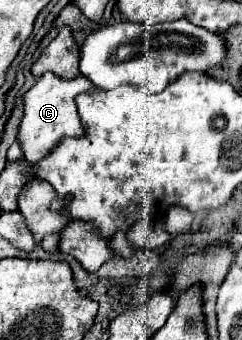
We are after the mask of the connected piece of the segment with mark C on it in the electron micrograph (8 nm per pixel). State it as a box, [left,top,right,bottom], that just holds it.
[19,72,95,164]

